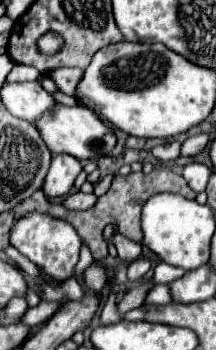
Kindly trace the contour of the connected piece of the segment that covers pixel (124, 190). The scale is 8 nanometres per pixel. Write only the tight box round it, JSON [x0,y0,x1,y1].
[45,169,195,261]

